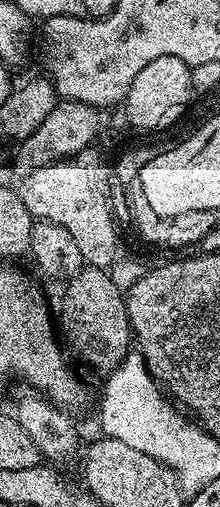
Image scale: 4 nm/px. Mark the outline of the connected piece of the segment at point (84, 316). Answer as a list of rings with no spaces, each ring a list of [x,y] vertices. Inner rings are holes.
[[[86,265],[76,275],[66,280],[65,287],[67,292],[63,295],[63,327],[71,337],[76,353],[95,371],[104,371],[104,373],[116,371],[133,343],[124,288],[115,282],[110,270]]]

